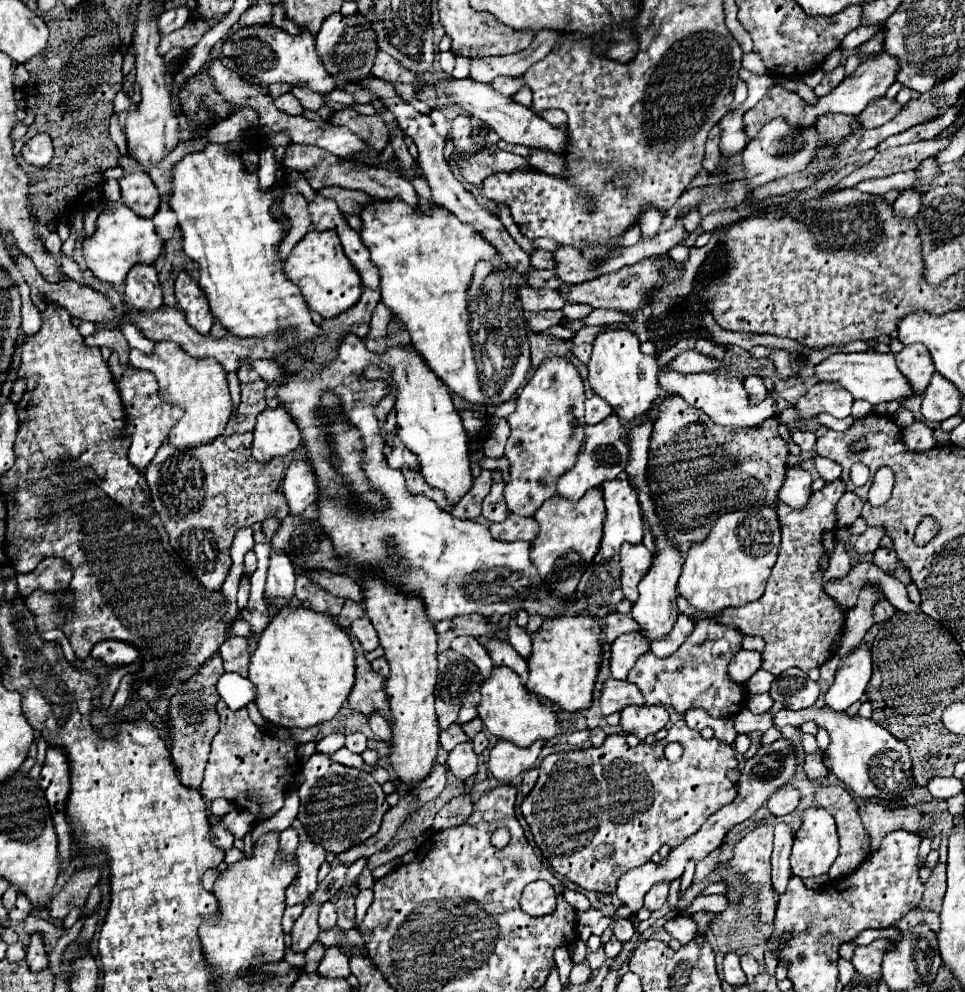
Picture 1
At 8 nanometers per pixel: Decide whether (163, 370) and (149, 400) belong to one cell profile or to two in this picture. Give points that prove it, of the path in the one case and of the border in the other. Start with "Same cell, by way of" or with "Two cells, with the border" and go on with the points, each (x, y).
Two cells, with the border (129, 363), (140, 370), (152, 372), (159, 384), (160, 398), (183, 409), (183, 416), (175, 427), (170, 430), (168, 441)

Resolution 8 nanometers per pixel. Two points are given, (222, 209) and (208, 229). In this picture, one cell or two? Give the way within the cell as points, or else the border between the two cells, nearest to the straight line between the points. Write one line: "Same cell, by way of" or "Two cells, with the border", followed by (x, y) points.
Same cell, by way of (209, 216)

